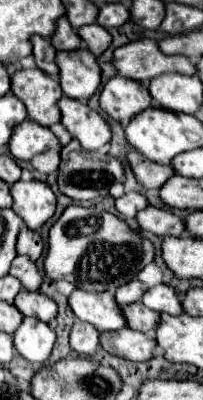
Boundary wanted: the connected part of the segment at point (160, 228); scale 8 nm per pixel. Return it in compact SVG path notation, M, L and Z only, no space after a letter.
M146 207L136 215L136 221L140 229L150 231L154 235L172 235L172 237L182 237L186 231L184 221L176 217L170 209L156 209L156 207Z

